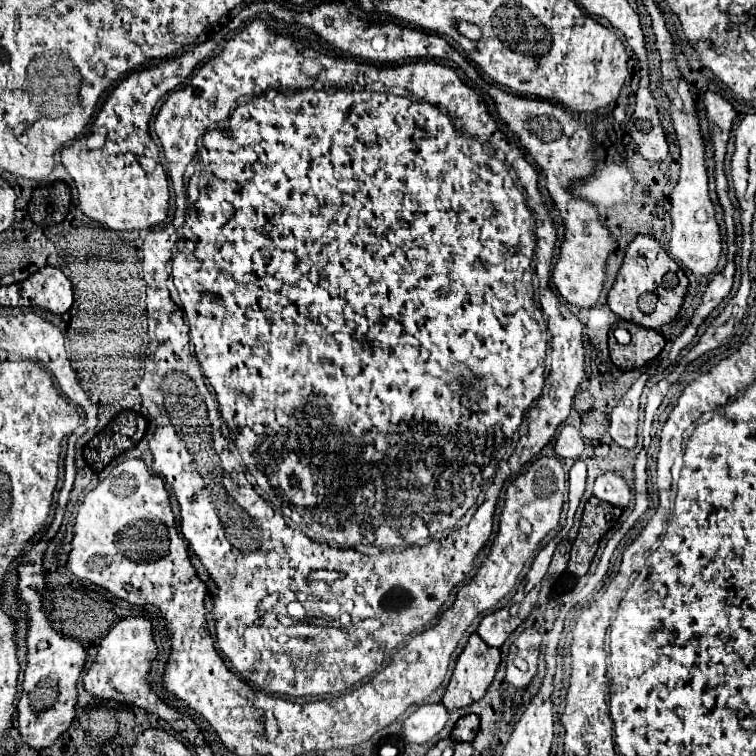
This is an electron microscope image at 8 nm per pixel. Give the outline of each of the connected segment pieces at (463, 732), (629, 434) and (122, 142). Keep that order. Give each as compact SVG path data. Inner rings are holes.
M465 715L455 723L455 729L451 733L453 741L473 741L479 729L479 717L477 715Z
M643 373L631 389L621 397L619 405L609 415L609 435L621 447L635 447L637 443L637 425L639 425L640 396L649 373Z
M205 41L191 51L163 61L161 65L153 65L143 69L141 73L131 73L121 81L103 103L99 115L105 115L107 127L107 141L99 149L87 147L87 137L79 137L71 145L63 147L60 152L61 163L65 167L69 178L66 183L77 185L79 191L79 209L117 231L133 231L133 229L151 229L161 225L167 219L169 211L169 183L167 175L157 163L153 173L147 173L137 157L153 157L159 159L159 149L149 135L149 121L157 101L173 91L183 79L187 79L193 69L215 51L217 43Z

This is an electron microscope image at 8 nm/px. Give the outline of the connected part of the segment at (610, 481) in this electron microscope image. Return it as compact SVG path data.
M615 473L599 475L593 485L593 495L597 499L603 499L615 507L621 507L621 509L625 509L631 499L631 491L629 491L627 483Z

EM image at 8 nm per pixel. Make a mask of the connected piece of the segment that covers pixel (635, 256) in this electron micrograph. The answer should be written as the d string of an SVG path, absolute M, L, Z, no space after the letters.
M637 235L625 249L623 265L617 271L615 283L607 295L609 309L625 321L659 329L669 323L687 293L687 277L683 269L663 251L663 247L649 235Z

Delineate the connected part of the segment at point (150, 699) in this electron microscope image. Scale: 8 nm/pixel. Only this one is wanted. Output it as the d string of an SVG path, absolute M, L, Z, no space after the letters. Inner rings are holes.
M127 617L127 619L119 621L101 639L97 657L83 677L83 687L89 695L103 697L103 699L113 699L113 701L119 701L119 703L137 705L137 707L141 707L149 713L157 713L161 719L175 725L177 719L185 719L183 715L193 715L193 713L189 713L191 709L181 709L183 705L177 705L177 709L173 711L171 707L161 703L161 699L149 689L145 677L149 673L149 665L155 659L155 655L157 655L157 647L153 643L153 635L151 635L151 621L145 619L145 617ZM173 715L175 715L175 721L171 721Z

